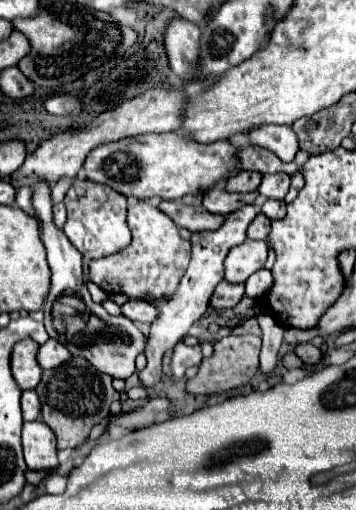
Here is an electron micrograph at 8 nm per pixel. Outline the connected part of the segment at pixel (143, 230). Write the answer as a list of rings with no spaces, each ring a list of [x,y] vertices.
[[[145,200],[137,202],[135,206],[129,206],[127,222],[129,222],[129,228],[131,228],[131,234],[133,234],[133,242],[117,254],[105,256],[101,260],[91,260],[89,262],[91,282],[95,282],[107,294],[127,294],[129,298],[147,296],[149,300],[167,300],[167,298],[171,298],[171,294],[175,294],[175,290],[177,290],[177,286],[179,286],[179,282],[181,282],[181,278],[187,270],[189,258],[191,258],[191,242],[187,242],[179,236],[179,228],[171,222],[169,216],[165,216],[157,206],[151,206]]]

